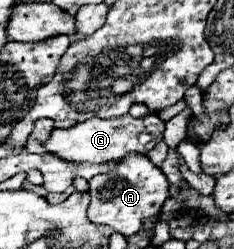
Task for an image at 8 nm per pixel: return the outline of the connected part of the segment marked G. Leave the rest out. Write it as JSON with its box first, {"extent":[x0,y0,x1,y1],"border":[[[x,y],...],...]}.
{"extent":[43,114,165,164],"border":[[[129,114],[121,118],[89,118],[81,124],[75,124],[69,130],[53,130],[51,138],[43,144],[47,152],[53,156],[65,160],[65,162],[91,162],[91,164],[103,164],[111,160],[121,160],[127,152],[141,152],[147,154],[151,148],[155,148],[163,140],[163,128],[165,124],[157,114],[147,114],[143,118],[133,118]]]}

